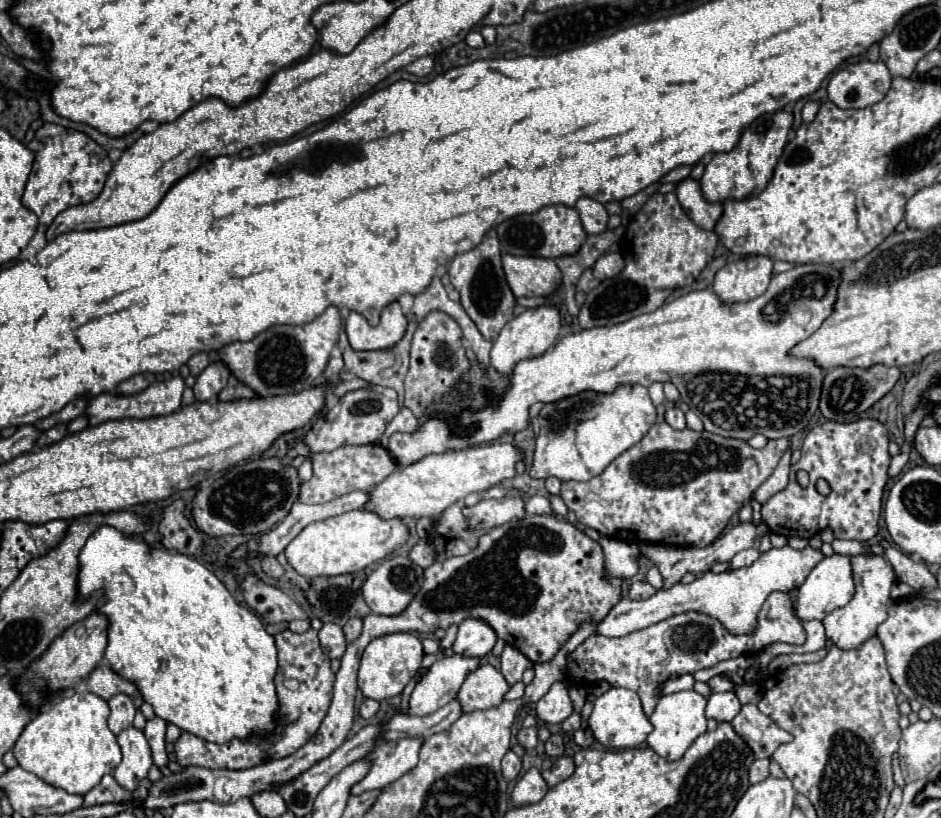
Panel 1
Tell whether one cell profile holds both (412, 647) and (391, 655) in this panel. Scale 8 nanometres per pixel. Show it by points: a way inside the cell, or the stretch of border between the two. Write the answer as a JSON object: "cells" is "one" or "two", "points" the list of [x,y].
{"cells":"one","points":[[398,640]]}

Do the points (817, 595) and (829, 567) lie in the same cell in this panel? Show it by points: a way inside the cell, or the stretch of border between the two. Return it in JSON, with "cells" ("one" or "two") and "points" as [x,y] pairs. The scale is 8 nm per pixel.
{"cells":"one","points":[[824,581]]}

